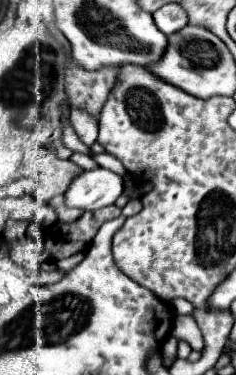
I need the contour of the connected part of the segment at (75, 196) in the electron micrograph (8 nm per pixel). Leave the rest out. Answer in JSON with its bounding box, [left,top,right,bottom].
[64,169,124,211]

